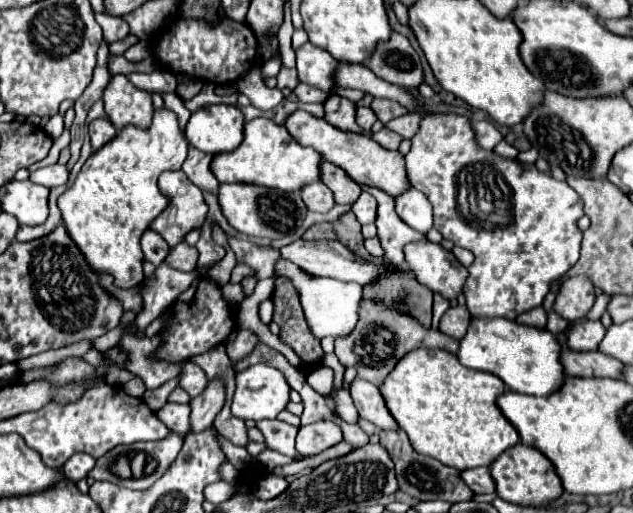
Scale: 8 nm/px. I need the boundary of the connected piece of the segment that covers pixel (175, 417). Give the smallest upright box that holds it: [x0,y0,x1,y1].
[157,403,191,435]

